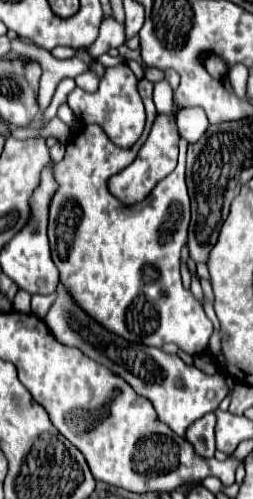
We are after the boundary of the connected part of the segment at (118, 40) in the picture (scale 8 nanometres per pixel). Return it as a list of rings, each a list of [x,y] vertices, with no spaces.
[[[104,19],[96,41],[90,47],[86,47],[86,51],[92,59],[98,59],[102,53],[108,53],[108,49],[112,47],[120,47],[122,43],[124,43],[124,25],[118,23],[116,19]]]

